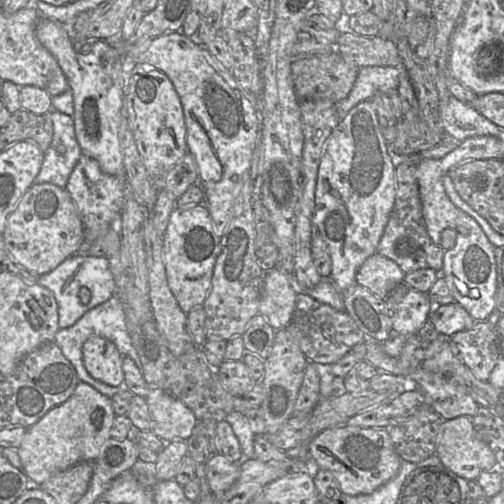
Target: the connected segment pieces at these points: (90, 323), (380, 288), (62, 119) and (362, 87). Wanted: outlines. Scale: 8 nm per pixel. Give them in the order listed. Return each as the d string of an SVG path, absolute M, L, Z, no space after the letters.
M116 292L106 302L87 311L74 325L68 328L60 328L55 334L53 340L53 343L55 343L61 349L63 355L75 368L79 381L91 385L103 395L111 398L114 394L123 391L125 387L110 386L94 379L88 373L83 363L82 346L88 338L93 336L101 336L111 341L116 346L122 356L128 356L134 361L137 368L143 374L143 366L141 360L132 344L132 339L127 328L125 311L120 297Z
M375 253L360 266L355 279L356 283L384 299L397 285L403 283L405 274L396 262Z
M54 109L49 114L53 122L52 143L44 152L35 183L51 183L65 188L82 151L76 140L73 117Z
M365 66L358 75L348 96L336 103L338 113L344 117L359 102L370 100L376 94L388 94L397 89L403 67Z

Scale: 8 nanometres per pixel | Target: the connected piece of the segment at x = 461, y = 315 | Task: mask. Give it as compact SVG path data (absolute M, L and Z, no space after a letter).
M458 303L434 304L428 321L444 336L452 336L456 332L471 329L476 320Z

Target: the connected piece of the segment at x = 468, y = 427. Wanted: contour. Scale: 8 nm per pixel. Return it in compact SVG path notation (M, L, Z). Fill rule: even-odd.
M469 416L443 422L436 454L443 465L468 480L476 481L482 472L497 470L493 451L479 437Z

